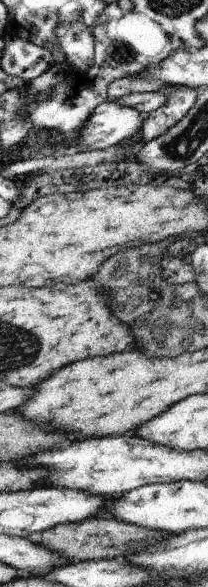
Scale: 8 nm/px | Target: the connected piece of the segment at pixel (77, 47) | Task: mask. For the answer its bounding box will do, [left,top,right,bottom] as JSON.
[55,24,96,72]

